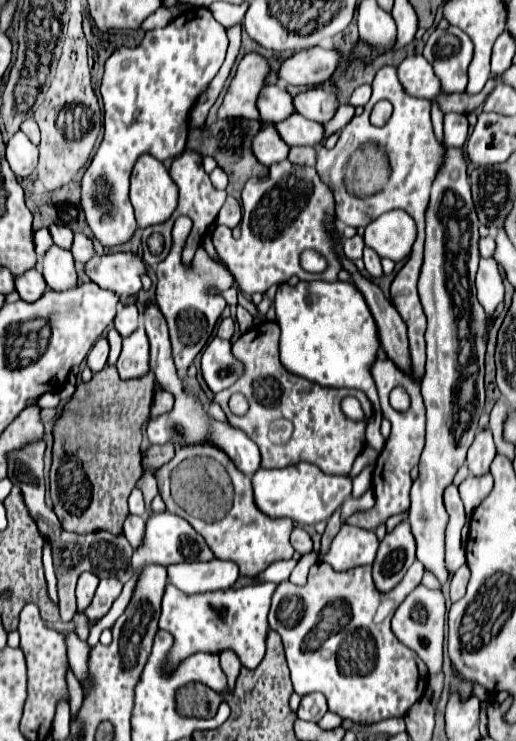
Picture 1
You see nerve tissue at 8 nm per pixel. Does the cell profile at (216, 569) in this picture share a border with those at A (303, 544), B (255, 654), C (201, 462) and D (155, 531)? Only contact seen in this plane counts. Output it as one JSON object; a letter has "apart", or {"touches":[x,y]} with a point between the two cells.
{"A":"apart","B":{"touches":[199,592]},"C":{"touches":[229,560]},"D":{"touches":[189,562]}}

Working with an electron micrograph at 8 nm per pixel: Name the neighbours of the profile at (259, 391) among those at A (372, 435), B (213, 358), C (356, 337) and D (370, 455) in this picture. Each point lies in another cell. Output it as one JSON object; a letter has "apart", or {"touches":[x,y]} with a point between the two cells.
{"A":{"touches":[364,433]},"B":{"touches":[240,375]},"C":{"touches":[311,380]},"D":{"touches":[354,461]}}

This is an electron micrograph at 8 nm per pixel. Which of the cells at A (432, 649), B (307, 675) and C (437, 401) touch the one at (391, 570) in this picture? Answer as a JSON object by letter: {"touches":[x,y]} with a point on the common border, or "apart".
{"A":"apart","B":{"touches":[391,588]},"C":{"touches":[413,537]}}

